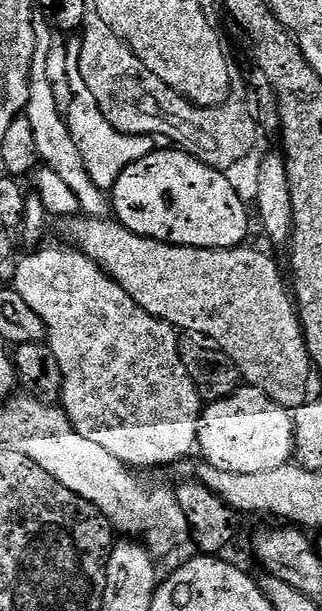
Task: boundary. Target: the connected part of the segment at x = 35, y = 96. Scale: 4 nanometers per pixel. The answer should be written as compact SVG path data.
M35 68L30 74L30 99L26 105L24 116L32 124L32 133L36 136L38 157L45 169L56 172L68 183L68 188L80 200L80 211L88 218L104 218L111 213L112 202L107 191L92 184L92 176L88 176L88 168L84 168L84 156L80 156L80 148L76 148L76 140L72 140L72 132L66 123L66 115L56 106L55 93L48 82L46 71Z

